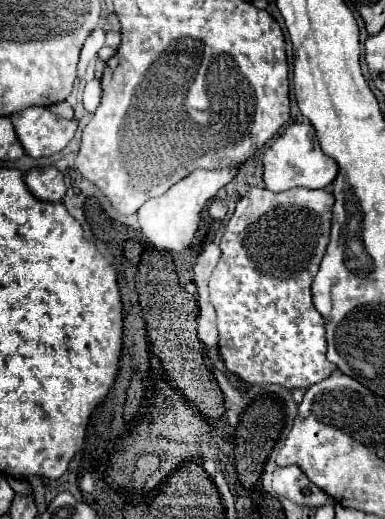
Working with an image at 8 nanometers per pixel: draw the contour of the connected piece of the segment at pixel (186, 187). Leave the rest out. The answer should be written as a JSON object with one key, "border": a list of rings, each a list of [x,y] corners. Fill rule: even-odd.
{"border":[[[227,167],[227,169],[195,169],[191,175],[183,177],[179,183],[175,183],[169,191],[165,191],[161,197],[149,199],[139,209],[139,225],[141,233],[145,235],[147,243],[163,249],[163,251],[181,252],[187,249],[199,231],[201,225],[201,213],[205,205],[217,195],[217,191],[231,183],[235,175],[239,173],[239,167]]]}

